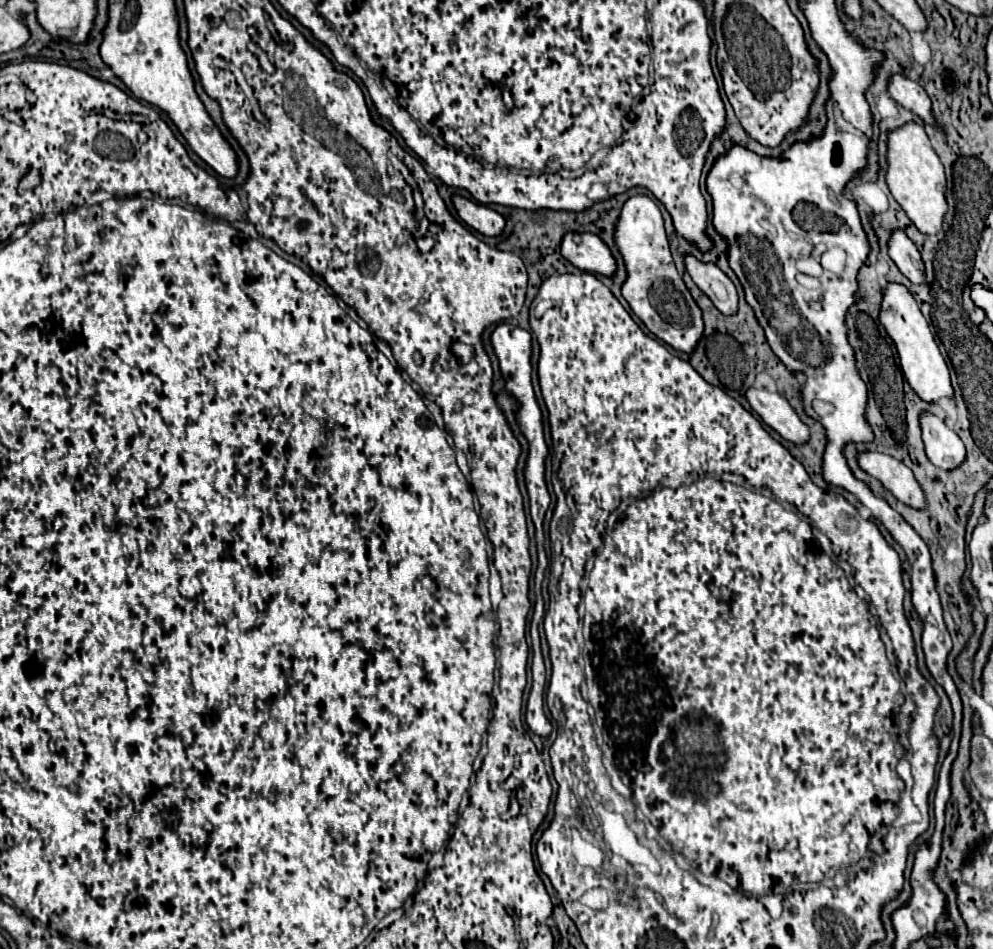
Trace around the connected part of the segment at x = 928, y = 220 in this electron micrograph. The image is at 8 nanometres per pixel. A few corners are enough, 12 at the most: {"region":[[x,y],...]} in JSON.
{"region":[[924,127],[888,133],[886,183],[922,233],[946,213],[944,167]]}

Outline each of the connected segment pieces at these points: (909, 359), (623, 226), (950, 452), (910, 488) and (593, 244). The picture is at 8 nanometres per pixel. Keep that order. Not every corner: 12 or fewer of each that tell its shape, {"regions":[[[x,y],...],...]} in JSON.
{"regions":[[[886,283],[878,319],[928,403],[952,399],[946,361],[912,293]],[[632,195],[614,227],[622,297],[690,353],[702,313],[674,267],[656,201]],[[930,411],[920,415],[928,459],[940,469],[964,461],[964,443]],[[858,451],[860,469],[898,501],[924,507],[924,493],[906,465],[890,455]],[[566,233],[560,253],[574,267],[610,277],[610,249],[594,233]]]}

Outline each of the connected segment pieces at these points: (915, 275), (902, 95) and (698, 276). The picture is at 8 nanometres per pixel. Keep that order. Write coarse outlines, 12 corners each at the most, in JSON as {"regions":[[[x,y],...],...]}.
{"regions":[[[902,229],[888,255],[912,283],[924,283],[920,253]],[[902,73],[888,77],[888,93],[902,107],[934,121],[930,97]],[[684,255],[692,281],[720,313],[736,313],[736,287],[716,267]]]}

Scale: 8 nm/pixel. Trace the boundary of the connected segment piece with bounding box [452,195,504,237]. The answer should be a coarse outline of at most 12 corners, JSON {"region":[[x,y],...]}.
{"region":[[452,195],[460,219],[482,235],[500,235],[504,217]]}

